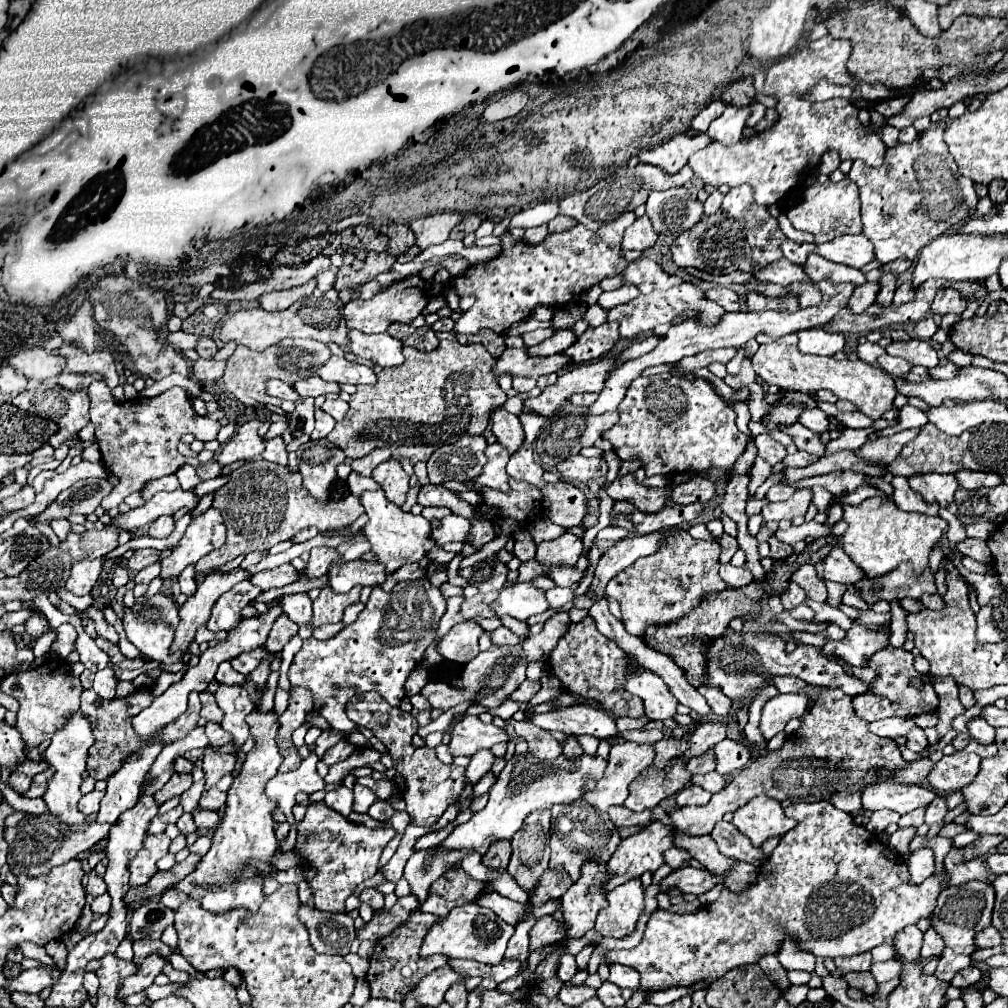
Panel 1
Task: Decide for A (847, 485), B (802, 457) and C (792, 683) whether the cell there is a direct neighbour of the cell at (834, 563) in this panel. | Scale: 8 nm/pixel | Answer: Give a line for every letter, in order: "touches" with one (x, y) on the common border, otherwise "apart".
A: apart
B: apart
C: apart

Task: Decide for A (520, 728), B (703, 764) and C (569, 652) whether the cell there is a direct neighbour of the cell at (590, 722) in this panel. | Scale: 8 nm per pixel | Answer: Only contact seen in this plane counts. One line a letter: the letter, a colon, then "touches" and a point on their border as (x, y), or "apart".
A: touches (538, 726)
B: apart
C: touches (605, 709)

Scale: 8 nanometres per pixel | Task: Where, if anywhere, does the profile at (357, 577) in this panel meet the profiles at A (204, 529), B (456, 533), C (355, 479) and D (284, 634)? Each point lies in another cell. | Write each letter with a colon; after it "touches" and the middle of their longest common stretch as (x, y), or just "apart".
A: apart
B: apart
C: apart
D: apart

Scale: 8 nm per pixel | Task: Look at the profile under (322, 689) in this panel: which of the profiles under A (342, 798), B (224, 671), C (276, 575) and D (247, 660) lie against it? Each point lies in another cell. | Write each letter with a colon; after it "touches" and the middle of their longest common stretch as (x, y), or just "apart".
A: apart
B: apart
C: apart
D: apart

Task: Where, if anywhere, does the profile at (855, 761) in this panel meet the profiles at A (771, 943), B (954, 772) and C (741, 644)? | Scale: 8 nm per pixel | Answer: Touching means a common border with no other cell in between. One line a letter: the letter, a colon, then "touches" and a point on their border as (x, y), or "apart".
A: touches (809, 802)
B: touches (929, 771)
C: touches (838, 689)

